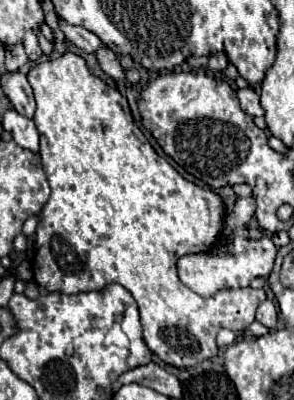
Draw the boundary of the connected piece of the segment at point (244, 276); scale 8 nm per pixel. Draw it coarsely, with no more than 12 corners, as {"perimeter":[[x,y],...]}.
{"perimeter":[[253,198],[227,206],[219,242],[177,260],[199,296],[269,276],[271,236],[249,238]]}

